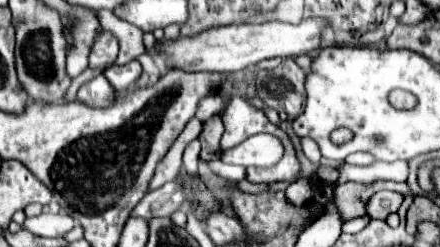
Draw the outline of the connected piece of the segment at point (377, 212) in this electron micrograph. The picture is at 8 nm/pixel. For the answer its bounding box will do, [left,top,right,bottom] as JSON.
[367,191,403,219]

